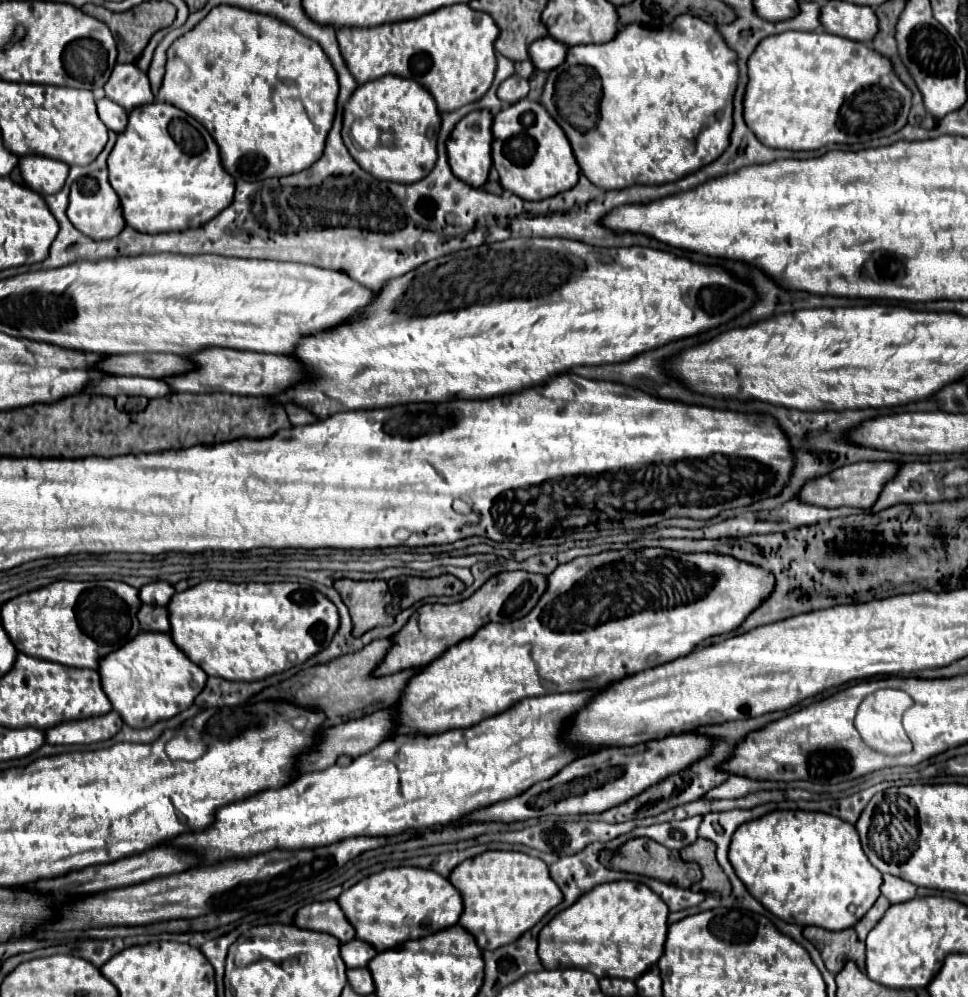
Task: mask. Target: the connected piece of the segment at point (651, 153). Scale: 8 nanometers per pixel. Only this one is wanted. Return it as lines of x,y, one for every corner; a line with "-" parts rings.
681,14
675,18
675,26
669,26
669,28
647,28
643,24
627,24
627,26
621,26
617,30
615,38
605,42
605,44
587,44
587,46
569,48
565,62
547,72
547,80
545,80
543,94
541,94
541,104
545,106
545,110
553,116
553,120
567,134
581,172
593,184
599,184
601,188
617,190
617,188
635,186
635,184
675,182
675,180
695,172
699,166
709,164
711,160
717,160
723,154
723,150
727,148
727,140
729,140
729,132
731,132
731,112
733,112
735,86
737,86
735,52
731,52
731,48
727,48
725,40
719,36
717,28
707,24
705,20
701,20
697,16

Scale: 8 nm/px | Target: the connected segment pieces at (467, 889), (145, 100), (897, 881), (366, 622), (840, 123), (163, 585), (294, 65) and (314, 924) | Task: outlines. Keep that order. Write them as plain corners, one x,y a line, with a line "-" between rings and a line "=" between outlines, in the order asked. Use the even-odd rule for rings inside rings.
491,850
461,862
449,876
451,884
463,896
463,916
459,924
467,928
479,948
497,950
515,942
523,932
531,930
549,910
563,902
559,886
549,876
549,866
523,852
=
115,64
111,78
103,86
107,98
131,112
137,106
155,102
149,78
135,64
=
883,876
883,886
881,886
883,896
891,902
891,904
901,904
907,900
915,898
917,886
903,880
903,878
895,878
895,876
=
337,580
333,588
341,594
345,606
349,608
355,638
363,636
375,626
393,624
393,616
385,612
385,606
391,602
391,594
383,580
=
781,32
763,38
747,60
749,82
743,118
761,144
787,150
817,150
827,144
855,144
891,136
907,124
911,92
895,76
891,62
867,44
855,44
827,32
=
151,582
139,590
141,602
143,604
155,604
155,606
167,606
173,594
175,594
175,590
167,582
=
215,6
193,30
185,32
183,36
179,36
171,48
167,50
167,64
165,64
165,76
163,76
163,84
159,88
157,94
159,102
167,102
177,106
179,110
191,114
197,122
201,122
207,132
213,136
213,140
219,144
219,152
221,152
221,164
223,168
233,176
233,178
241,178
247,182
257,182
257,180
265,180
265,178
273,178
273,176
287,176
287,174
295,174
299,170
309,168
313,162
319,160
319,156
323,154
323,146
325,146
325,138
331,130
333,124
333,116
335,116
335,102
337,102
337,74
331,66
331,60
327,58
327,54
321,50
321,46
311,40
301,36
293,26
267,16
267,14
257,14
257,12
249,12
237,6
=
335,900
313,902
299,908
295,914
295,926
333,934
341,942
349,942
355,938
355,928
345,918
341,906

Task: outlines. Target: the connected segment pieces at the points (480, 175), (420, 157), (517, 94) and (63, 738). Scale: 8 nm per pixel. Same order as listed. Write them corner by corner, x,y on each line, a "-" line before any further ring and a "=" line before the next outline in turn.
477,110
469,112
463,116
457,126
453,128
449,140
447,140
447,156
449,156
449,166
459,180
479,188
487,182
489,168
491,168
491,114
487,110
=
391,74
361,84
343,106
343,142
353,160
377,180
419,182
437,160
439,112
435,100
414,80
=
509,76
497,88
497,96
503,104
513,104
513,102
525,98
527,92
529,92
529,84
527,84
527,80
523,80
519,76
=
111,710
103,716
53,726
45,730
45,740
47,744
93,744
109,740
119,732
121,726
123,726
121,716
115,710

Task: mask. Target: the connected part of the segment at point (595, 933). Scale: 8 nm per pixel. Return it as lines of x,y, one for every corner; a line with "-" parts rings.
619,880
611,884
601,884
599,888
581,896
573,906
561,910
541,932
539,932
539,958
545,970
559,968
581,968
597,978
625,978
637,980
647,968
655,966
665,950
667,940
667,904
645,884

